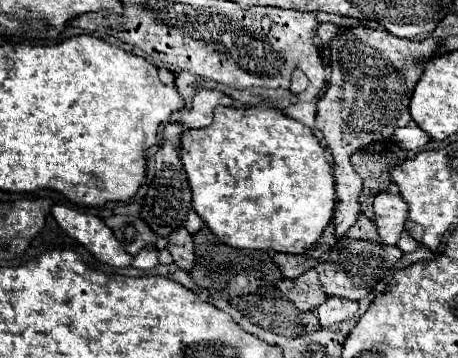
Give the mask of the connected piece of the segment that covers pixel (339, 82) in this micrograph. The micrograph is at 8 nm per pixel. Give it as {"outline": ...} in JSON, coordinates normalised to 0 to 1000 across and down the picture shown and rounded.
{"outline":[[[773,73],[773,78],[742,78],[734,106],[721,123],[721,223],[712,235],[707,263],[694,274],[690,296],[690,358],[699,363],[716,419],[725,425],[725,458],[729,458],[729,492],[734,492],[734,542],[738,542],[738,575],[729,587],[729,620],[734,620],[734,659],[747,659],[769,620],[777,620],[786,598],[786,531],[790,503],[782,486],[760,486],[760,441],[769,425],[821,397],[821,391],[847,391],[860,380],[865,358],[891,352],[900,341],[895,330],[895,279],[904,263],[904,240],[917,223],[934,168],[943,168],[961,140],[961,106],[926,106],[926,112],[886,112],[869,106],[843,84],[812,84],[803,73]]]}

